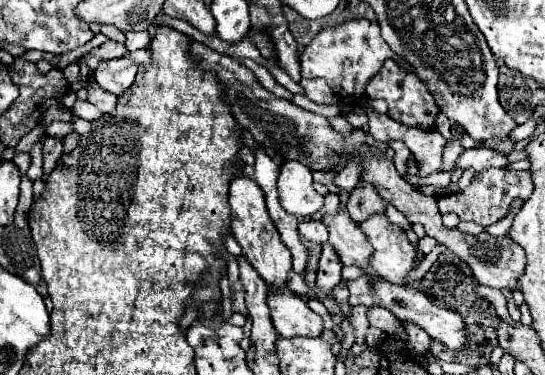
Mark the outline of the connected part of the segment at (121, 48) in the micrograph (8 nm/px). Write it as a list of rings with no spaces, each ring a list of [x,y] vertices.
[[[108,40],[106,44],[102,46],[96,46],[90,54],[86,54],[86,64],[90,66],[90,70],[96,70],[98,64],[102,60],[110,60],[110,58],[122,58],[128,54],[128,48],[126,44],[122,42],[114,42],[114,40]]]

